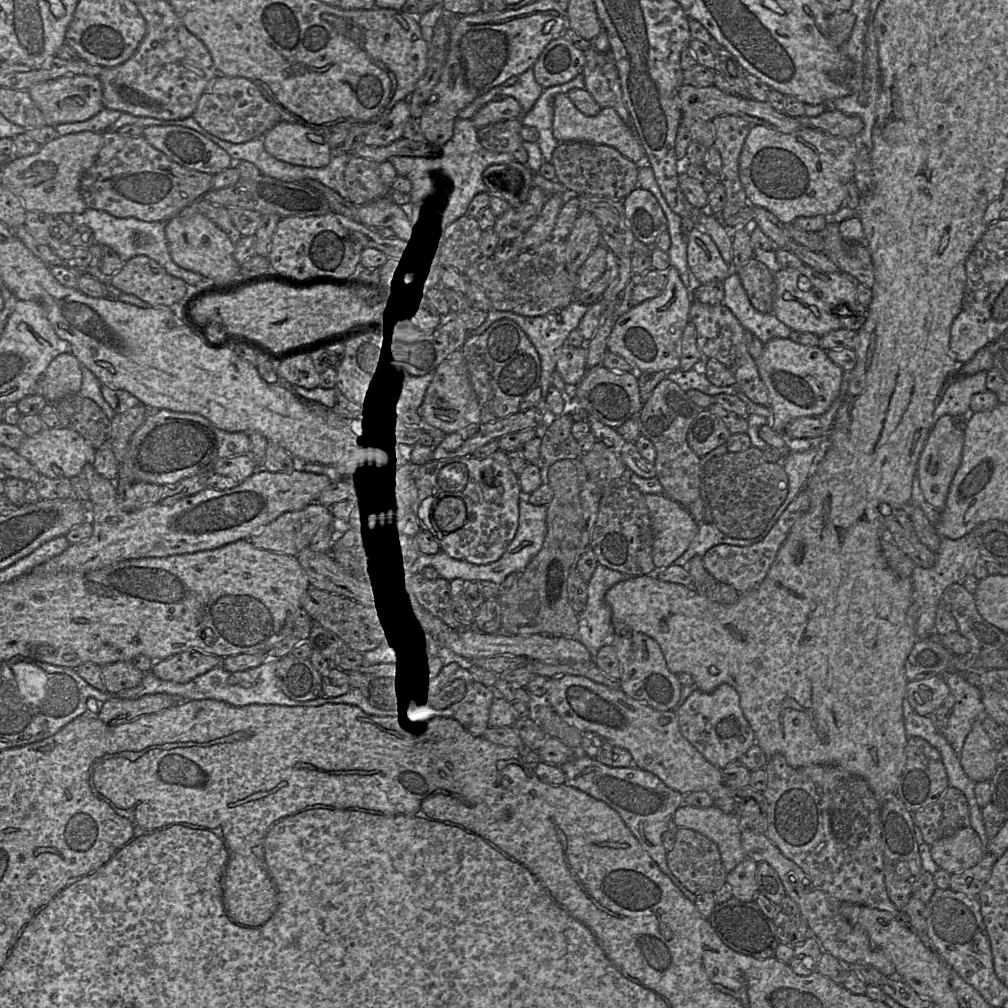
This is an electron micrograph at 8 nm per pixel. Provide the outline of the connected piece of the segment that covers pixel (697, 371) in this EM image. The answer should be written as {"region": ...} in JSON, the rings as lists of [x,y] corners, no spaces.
{"region":[[[703,358],[689,371],[675,370],[668,372],[666,378],[676,383],[683,391],[698,390],[710,396],[719,394],[736,394],[736,386],[718,387],[706,377],[707,360]]]}

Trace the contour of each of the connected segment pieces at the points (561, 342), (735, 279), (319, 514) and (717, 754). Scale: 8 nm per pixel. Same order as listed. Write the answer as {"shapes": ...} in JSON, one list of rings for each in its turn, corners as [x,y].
{"shapes":[[[[572,301],[567,307],[560,311],[554,311],[543,316],[528,317],[522,316],[510,311],[498,311],[492,309],[488,312],[486,321],[477,329],[470,331],[470,336],[481,335],[489,329],[495,322],[502,319],[509,319],[518,324],[528,336],[536,348],[541,360],[541,379],[540,386],[542,389],[541,397],[546,402],[549,389],[553,386],[553,373],[556,371],[561,349],[566,345],[570,333],[577,329],[582,318],[588,311],[589,306],[578,301]]],[[[731,272],[724,280],[722,304],[731,310],[745,330],[750,331],[763,344],[773,338],[790,336],[792,330],[774,313],[761,313],[752,306],[736,272]]],[[[314,502],[301,510],[283,513],[248,540],[256,548],[296,556],[309,546],[320,527],[331,527],[333,522],[330,507]]],[[[721,684],[711,693],[696,689],[677,707],[676,715],[682,735],[719,769],[738,760],[756,744],[755,733],[741,709],[740,696],[728,684]]]]}

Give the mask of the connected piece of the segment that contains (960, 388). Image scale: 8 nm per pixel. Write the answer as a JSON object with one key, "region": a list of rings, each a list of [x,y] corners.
{"region":[[[986,371],[971,376],[957,375],[934,411],[933,424],[944,415],[968,419],[974,413],[970,408],[971,399],[975,394],[987,390],[986,379]]]}

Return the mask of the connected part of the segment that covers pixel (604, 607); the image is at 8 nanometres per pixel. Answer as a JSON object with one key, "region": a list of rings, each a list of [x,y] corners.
{"region":[[[598,564],[587,582],[588,599],[579,614],[578,641],[588,649],[592,659],[603,646],[611,644],[614,635],[612,612],[605,601],[605,594],[612,586],[628,578],[621,572]]]}

